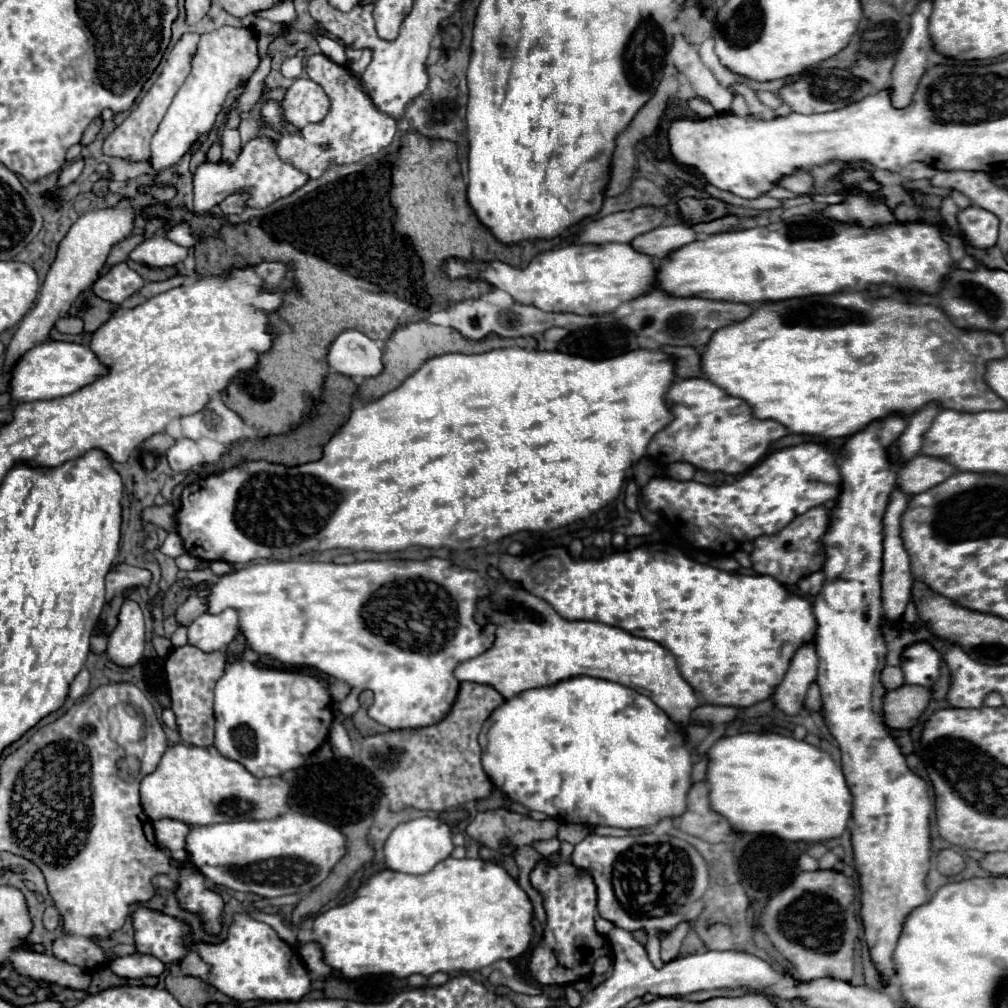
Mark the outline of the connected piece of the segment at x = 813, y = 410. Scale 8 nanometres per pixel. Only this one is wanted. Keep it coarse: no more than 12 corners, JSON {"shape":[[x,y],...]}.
{"shape":[[861,292],[763,302],[701,374],[793,434],[1001,410],[1001,336]]}

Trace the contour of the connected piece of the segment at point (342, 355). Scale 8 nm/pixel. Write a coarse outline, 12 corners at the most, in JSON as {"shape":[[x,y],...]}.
{"shape":[[359,330],[329,344],[331,370],[351,378],[381,372],[381,346]]}

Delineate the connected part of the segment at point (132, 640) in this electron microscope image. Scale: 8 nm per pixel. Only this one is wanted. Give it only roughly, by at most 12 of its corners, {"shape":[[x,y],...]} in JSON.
{"shape":[[125,600],[107,642],[107,658],[135,666],[143,656],[145,622]]}

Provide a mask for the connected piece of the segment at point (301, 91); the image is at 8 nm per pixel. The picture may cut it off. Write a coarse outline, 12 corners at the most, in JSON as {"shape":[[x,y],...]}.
{"shape":[[309,78],[295,80],[283,96],[289,124],[319,122],[329,98]]}

